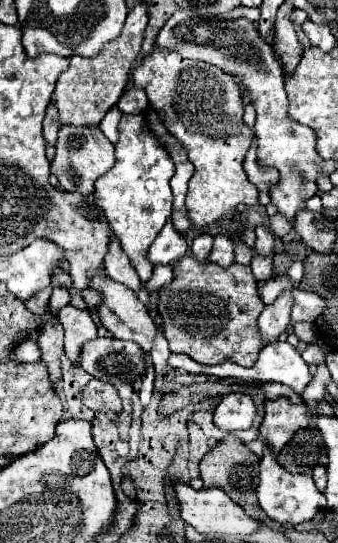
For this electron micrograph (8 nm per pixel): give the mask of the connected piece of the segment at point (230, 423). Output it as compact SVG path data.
M231 392L221 398L217 408L213 410L213 422L223 432L247 430L255 418L255 404L251 396L243 392Z

